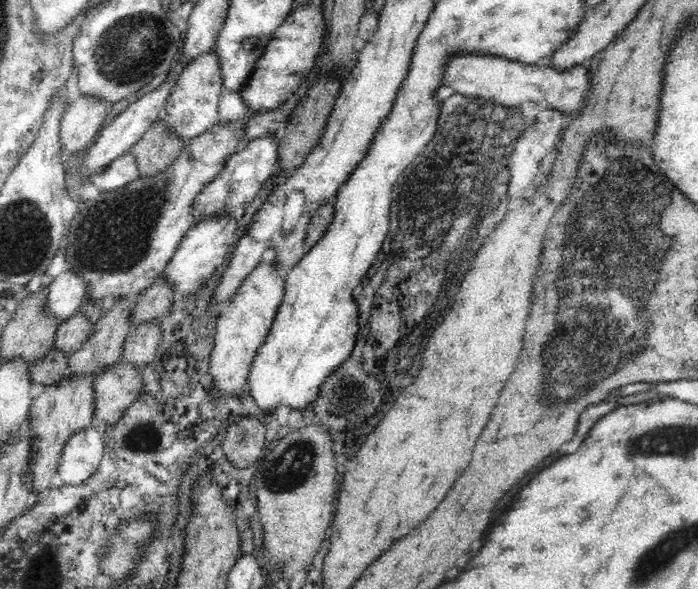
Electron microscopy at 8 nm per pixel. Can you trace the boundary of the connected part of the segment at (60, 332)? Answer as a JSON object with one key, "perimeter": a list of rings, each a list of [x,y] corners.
{"perimeter":[[[77,313],[61,321],[55,334],[53,346],[58,347],[64,353],[78,350],[93,332],[93,325],[89,322],[88,317],[85,316],[85,313]]]}

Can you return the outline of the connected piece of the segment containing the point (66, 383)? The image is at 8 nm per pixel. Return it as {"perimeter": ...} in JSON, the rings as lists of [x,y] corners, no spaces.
{"perimeter":[[[68,373],[60,381],[49,384],[44,388],[44,392],[32,402],[30,415],[31,433],[35,435],[33,447],[35,460],[28,465],[32,465],[32,473],[34,473],[34,485],[31,491],[39,496],[38,500],[51,488],[49,481],[61,458],[66,440],[72,436],[74,431],[91,427],[91,422],[95,417],[95,376]]]}

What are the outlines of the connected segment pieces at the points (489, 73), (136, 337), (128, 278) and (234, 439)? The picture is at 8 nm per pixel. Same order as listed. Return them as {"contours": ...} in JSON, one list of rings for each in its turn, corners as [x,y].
{"contours":[[[[456,56],[450,60],[442,86],[451,88],[467,98],[480,98],[508,108],[518,107],[524,102],[538,104],[545,100],[546,108],[566,115],[578,107],[583,108],[581,100],[585,98],[586,93],[590,93],[590,72],[586,65],[557,72],[546,62],[533,65],[510,61],[504,57]]],[[[159,322],[134,325],[125,338],[120,361],[134,363],[140,370],[152,362],[161,341]]],[[[248,111],[240,119],[233,122],[219,121],[202,131],[185,143],[180,154],[168,164],[160,174],[149,175],[126,184],[116,190],[100,193],[91,200],[84,200],[78,207],[78,212],[69,225],[64,243],[67,270],[78,270],[87,281],[86,298],[100,299],[105,294],[120,298],[124,295],[136,299],[146,290],[167,268],[172,255],[176,252],[180,241],[190,227],[196,224],[194,220],[194,200],[203,193],[202,190],[218,178],[227,160],[242,147],[244,127],[254,112]]],[[[244,416],[230,424],[222,442],[223,452],[236,468],[247,468],[256,458],[264,456],[266,428],[254,416]]]]}

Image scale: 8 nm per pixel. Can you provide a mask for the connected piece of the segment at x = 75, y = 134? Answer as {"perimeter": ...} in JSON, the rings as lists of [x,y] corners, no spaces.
{"perimeter":[[[82,96],[67,106],[59,128],[62,149],[70,156],[88,149],[102,124],[107,123],[111,106],[112,103],[97,96]]]}

